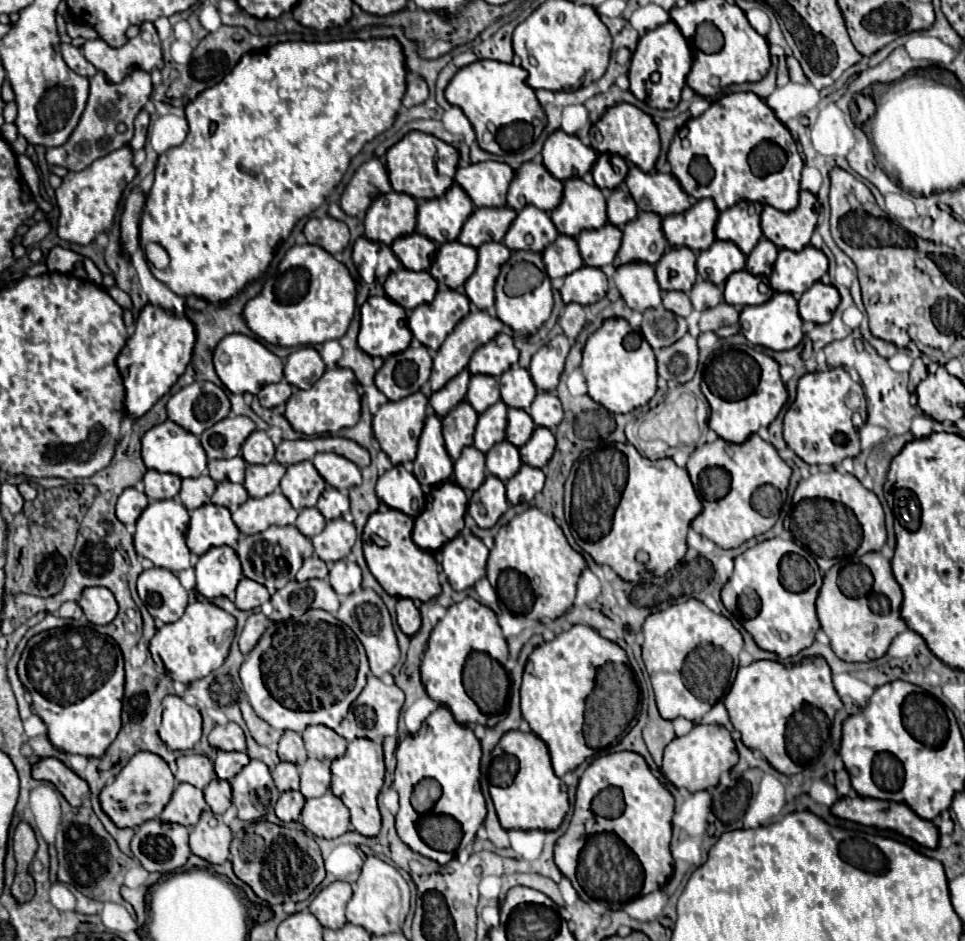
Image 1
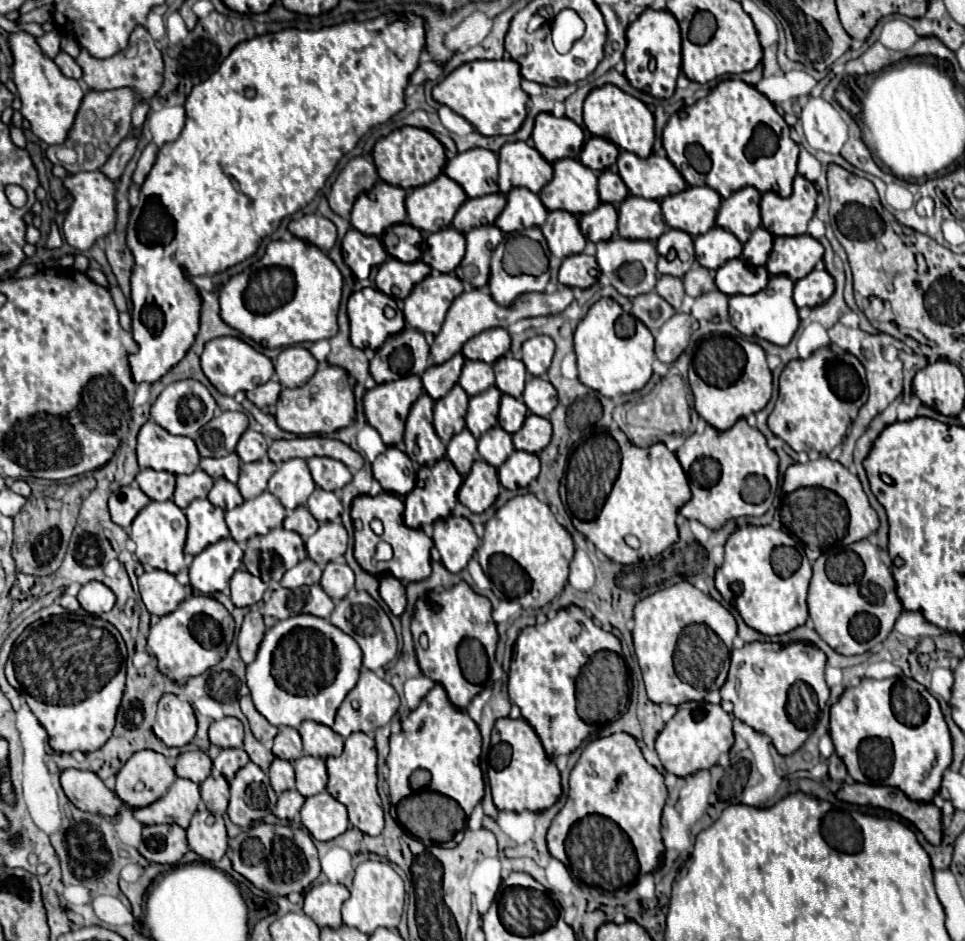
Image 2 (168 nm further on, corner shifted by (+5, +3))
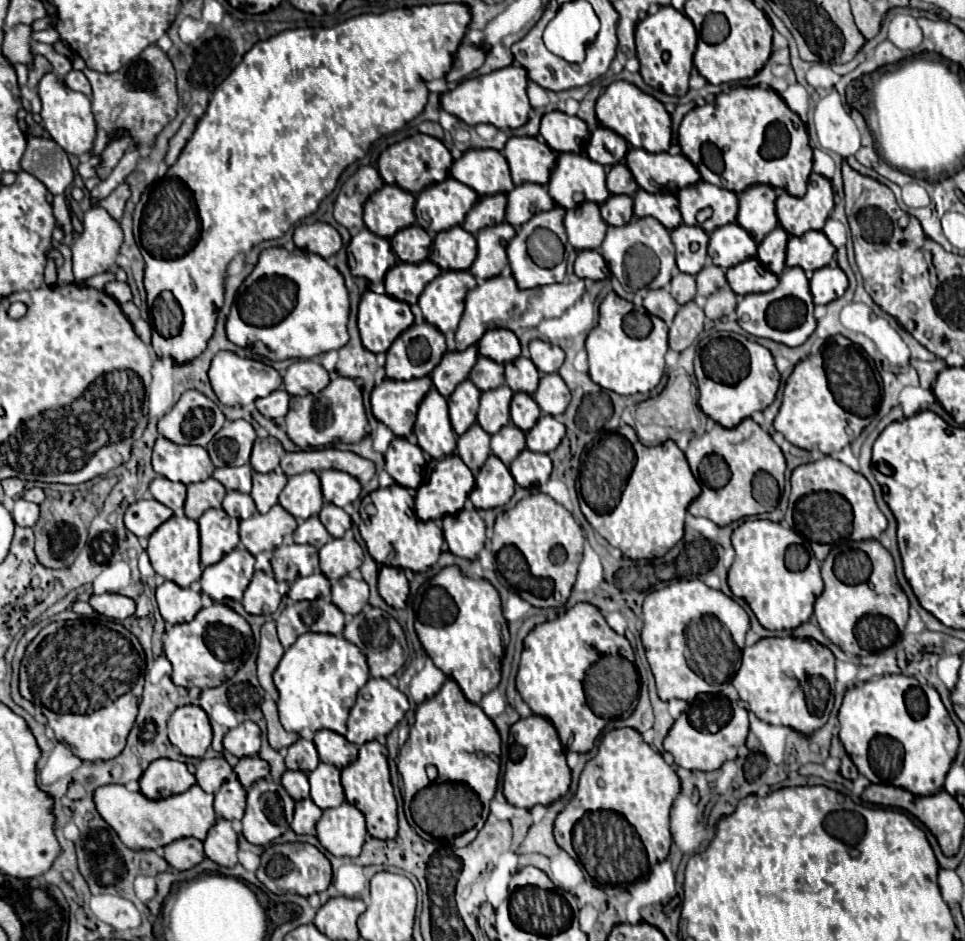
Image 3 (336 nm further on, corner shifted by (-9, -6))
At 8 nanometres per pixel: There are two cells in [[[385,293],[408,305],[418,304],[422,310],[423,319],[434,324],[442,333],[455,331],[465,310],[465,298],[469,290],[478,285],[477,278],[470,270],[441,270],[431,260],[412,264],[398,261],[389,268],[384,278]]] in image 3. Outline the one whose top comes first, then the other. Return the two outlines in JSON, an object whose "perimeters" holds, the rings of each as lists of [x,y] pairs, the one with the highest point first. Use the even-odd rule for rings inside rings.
{"perimeters":[[[[428,259],[418,264],[398,261],[386,272],[383,281],[385,293],[398,301],[407,302],[408,305],[417,304],[424,288],[440,272],[439,266]]],[[[469,269],[441,270],[418,297],[423,319],[442,333],[455,331],[465,310],[466,295],[478,283]]]]}

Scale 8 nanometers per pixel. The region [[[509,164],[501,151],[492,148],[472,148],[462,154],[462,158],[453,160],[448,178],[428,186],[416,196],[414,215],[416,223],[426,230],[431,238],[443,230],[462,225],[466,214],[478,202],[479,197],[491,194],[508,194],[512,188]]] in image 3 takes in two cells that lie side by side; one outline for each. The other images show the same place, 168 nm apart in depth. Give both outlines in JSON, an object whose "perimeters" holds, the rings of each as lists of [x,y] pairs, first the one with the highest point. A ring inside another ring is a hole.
{"perimeters":[[[[472,148],[462,154],[462,158],[453,160],[449,175],[452,178],[470,186],[479,197],[491,196],[491,194],[508,194],[514,185],[510,173],[509,164],[501,151],[492,148]]],[[[448,175],[442,182],[417,194],[414,205],[416,223],[434,238],[443,230],[462,225],[478,200],[479,194],[475,190]]]]}

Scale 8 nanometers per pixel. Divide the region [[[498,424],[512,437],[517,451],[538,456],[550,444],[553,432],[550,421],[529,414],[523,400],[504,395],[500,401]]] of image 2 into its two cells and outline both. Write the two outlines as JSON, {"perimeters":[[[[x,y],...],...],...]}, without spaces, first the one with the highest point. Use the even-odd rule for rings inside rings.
{"perimeters":[[[[504,395],[500,401],[498,424],[512,436],[522,429],[528,414],[528,407],[524,405],[523,400],[518,401],[514,397]]],[[[528,414],[522,429],[511,437],[515,450],[538,456],[550,444],[552,432],[553,427],[547,418]]]]}

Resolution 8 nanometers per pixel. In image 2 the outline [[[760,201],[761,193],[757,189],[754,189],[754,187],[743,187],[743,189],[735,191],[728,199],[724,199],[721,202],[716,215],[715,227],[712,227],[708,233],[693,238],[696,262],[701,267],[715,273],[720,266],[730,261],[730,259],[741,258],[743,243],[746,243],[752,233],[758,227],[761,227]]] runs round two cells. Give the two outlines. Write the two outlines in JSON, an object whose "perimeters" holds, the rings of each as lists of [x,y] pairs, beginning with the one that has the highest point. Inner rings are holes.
{"perimeters":[[[[743,187],[724,199],[716,215],[717,227],[735,235],[740,243],[746,243],[752,233],[761,227],[761,193],[754,187]]],[[[717,226],[693,238],[693,244],[696,262],[713,273],[730,259],[741,258],[743,251],[743,243],[735,235]]]]}

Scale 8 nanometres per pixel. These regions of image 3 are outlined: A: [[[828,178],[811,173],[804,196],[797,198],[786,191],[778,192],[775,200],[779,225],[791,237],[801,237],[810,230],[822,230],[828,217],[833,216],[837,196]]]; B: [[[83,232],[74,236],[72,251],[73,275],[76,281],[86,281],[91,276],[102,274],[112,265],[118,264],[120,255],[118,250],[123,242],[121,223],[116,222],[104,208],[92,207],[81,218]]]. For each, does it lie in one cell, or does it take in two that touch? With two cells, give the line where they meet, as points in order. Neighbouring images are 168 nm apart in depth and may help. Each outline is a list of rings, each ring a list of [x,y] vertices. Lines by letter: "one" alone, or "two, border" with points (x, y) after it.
A: one
B: one

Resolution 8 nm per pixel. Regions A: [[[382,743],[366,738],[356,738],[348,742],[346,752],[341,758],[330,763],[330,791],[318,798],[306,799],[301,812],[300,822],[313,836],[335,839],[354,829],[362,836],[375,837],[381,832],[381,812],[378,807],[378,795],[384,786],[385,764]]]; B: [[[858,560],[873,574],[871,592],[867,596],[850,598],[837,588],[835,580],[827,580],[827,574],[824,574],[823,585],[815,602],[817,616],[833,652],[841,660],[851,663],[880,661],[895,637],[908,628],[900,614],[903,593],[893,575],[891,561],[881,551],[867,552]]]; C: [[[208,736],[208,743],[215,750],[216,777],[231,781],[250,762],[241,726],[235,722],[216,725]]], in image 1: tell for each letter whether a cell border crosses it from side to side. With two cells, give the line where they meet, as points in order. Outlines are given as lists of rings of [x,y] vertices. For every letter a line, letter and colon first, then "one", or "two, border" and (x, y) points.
A: two, border (329, 791), (348, 810), (353, 829)
B: one
C: two, border (215, 750), (230, 751), (245, 752)

